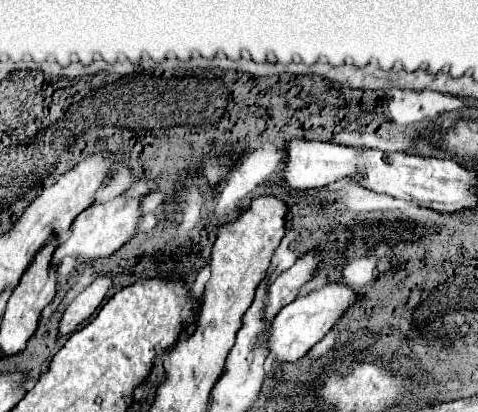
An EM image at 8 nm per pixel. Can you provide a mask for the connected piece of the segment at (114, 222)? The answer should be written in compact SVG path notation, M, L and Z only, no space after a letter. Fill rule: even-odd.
M123 192L123 194L119 194L119 196L115 196L115 198L113 198L113 200L109 200L109 202L103 202L103 204L93 204L93 206L89 206L89 208L87 208L87 210L85 210L85 212L81 212L81 214L79 214L79 216L77 216L77 218L75 218L75 222L73 222L73 226L71 226L71 230L73 230L73 234L71 234L71 236L69 236L69 240L65 240L65 242L63 242L63 244L59 244L59 246L57 246L57 250L55 250L55 254L53 254L53 264L61 264L61 260L63 260L63 258L65 258L65 256L81 256L81 258L87 258L87 260L95 260L95 258L103 258L103 256L111 256L111 254L113 254L113 252L115 252L115 250L119 250L119 248L121 248L121 246L125 246L125 244L127 244L127 242L129 242L129 240L131 240L131 238L133 238L133 236L135 236L135 230L137 230L137 224L139 224L139 218L141 218L141 200L143 200L143 196L145 196L145 194L147 194L147 192L139 192L139 194L133 194L133 192ZM139 194L141 194L141 196L139 196ZM137 196L139 196L139 210L137 210ZM117 210L137 210L137 214L117 214Z

